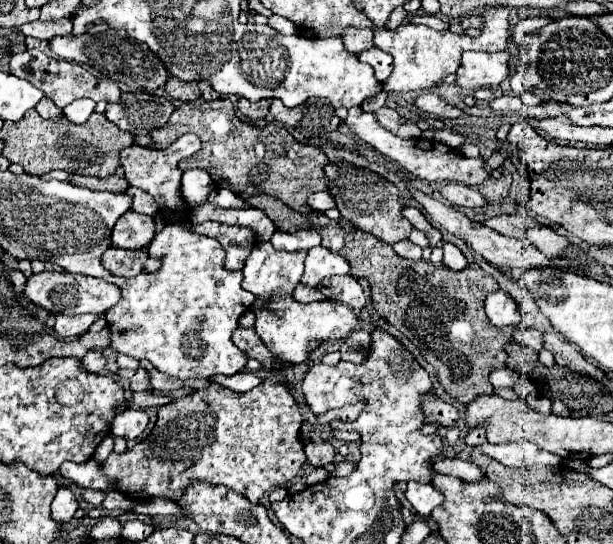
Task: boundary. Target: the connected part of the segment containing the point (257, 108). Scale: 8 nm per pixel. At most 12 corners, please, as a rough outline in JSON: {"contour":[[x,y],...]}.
{"contour":[[238,100],[238,110],[250,118],[266,118],[270,102]]}

